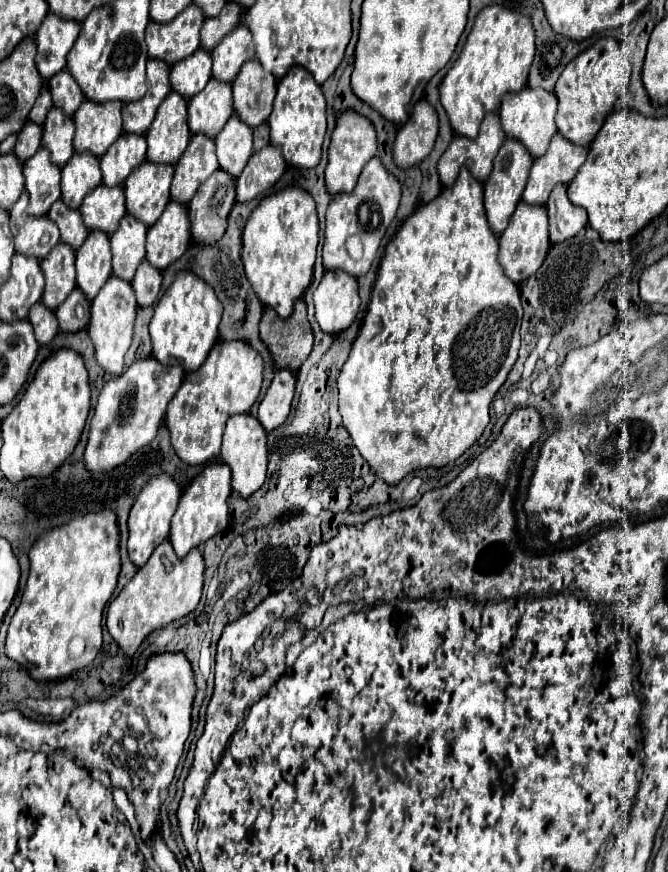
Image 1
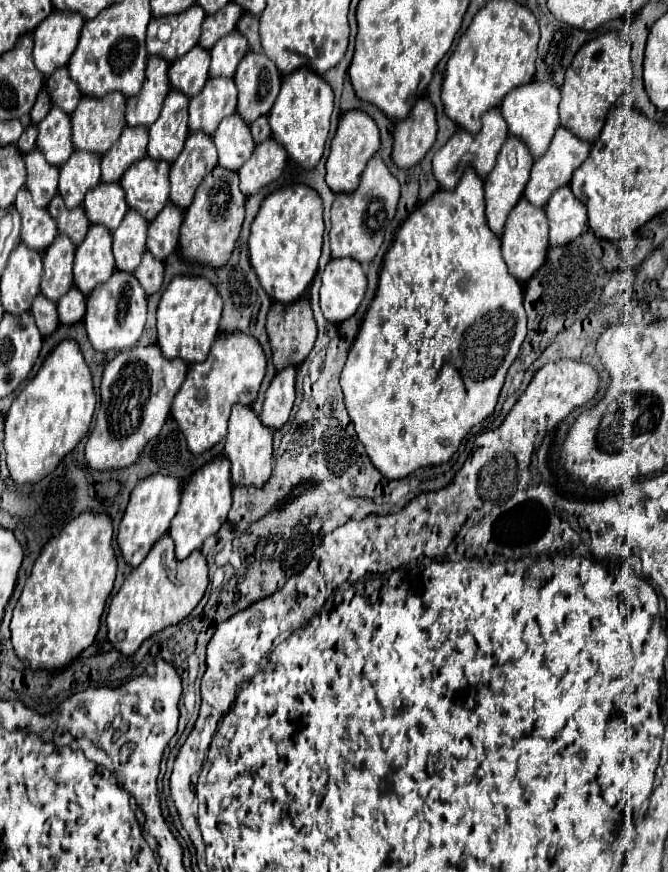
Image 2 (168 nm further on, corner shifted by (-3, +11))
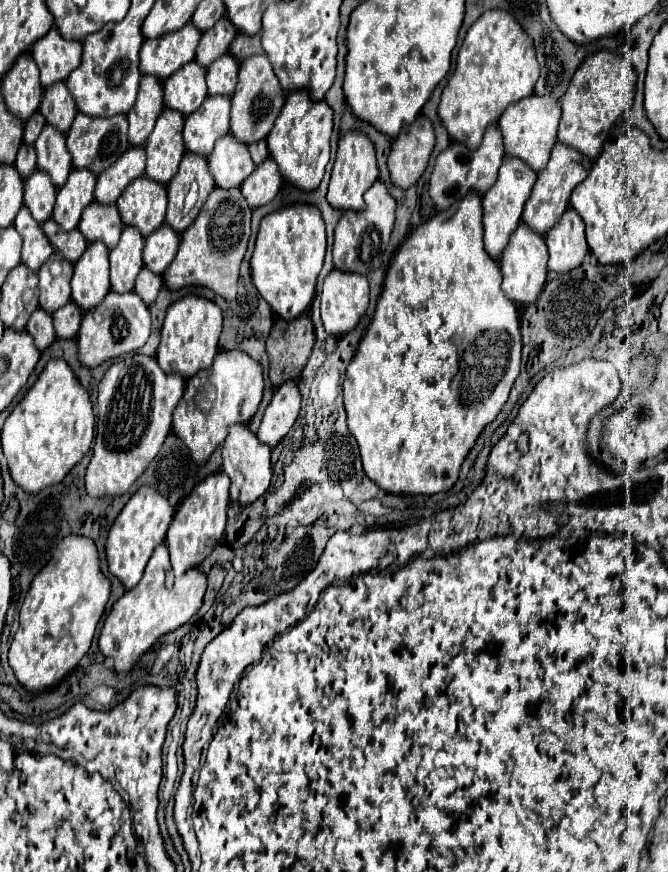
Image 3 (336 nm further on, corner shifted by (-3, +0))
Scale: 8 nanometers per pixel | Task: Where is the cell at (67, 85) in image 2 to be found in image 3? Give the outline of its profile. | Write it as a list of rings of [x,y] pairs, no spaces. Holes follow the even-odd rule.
[[[57,82],[45,90],[39,110],[45,116],[47,124],[57,126],[61,132],[67,132],[71,128],[77,114],[75,100],[67,90],[65,82]]]

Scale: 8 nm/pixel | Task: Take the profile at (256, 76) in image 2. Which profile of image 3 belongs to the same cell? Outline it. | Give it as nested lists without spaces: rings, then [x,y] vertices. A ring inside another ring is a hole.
[[[265,54],[251,56],[241,62],[239,68],[239,82],[233,92],[233,106],[231,106],[231,134],[241,140],[243,144],[251,144],[253,140],[267,138],[273,128],[275,118],[279,116],[285,102],[285,92],[275,78],[275,72]]]

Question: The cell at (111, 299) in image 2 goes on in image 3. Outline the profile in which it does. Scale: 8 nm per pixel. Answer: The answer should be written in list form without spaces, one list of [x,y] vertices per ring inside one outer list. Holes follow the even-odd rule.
[[[111,290],[97,308],[91,308],[83,314],[81,330],[77,336],[79,360],[81,364],[87,364],[89,368],[93,368],[103,364],[105,360],[135,352],[147,342],[149,332],[151,332],[151,318],[145,302],[135,292],[119,294]]]

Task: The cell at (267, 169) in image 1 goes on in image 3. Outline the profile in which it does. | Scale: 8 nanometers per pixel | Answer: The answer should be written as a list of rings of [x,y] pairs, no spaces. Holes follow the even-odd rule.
[[[267,158],[259,166],[255,166],[251,176],[241,184],[241,192],[245,194],[251,208],[259,208],[275,198],[281,184],[283,176],[279,172],[279,166],[273,158]]]

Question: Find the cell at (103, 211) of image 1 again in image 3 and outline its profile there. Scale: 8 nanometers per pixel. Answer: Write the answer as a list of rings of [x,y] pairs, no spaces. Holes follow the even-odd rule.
[[[93,202],[85,208],[79,226],[77,226],[87,242],[103,242],[107,248],[117,246],[117,240],[123,232],[123,222],[115,204],[99,204]]]

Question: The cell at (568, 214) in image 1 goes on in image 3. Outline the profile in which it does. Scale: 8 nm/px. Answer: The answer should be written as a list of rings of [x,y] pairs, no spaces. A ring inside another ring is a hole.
[[[567,208],[557,224],[545,234],[545,244],[549,248],[549,270],[569,272],[577,268],[589,252],[583,218],[573,208]]]

